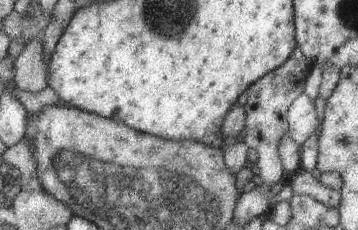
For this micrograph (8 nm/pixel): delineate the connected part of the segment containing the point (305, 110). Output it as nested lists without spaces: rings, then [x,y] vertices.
[[[304,93],[290,105],[287,119],[289,122],[289,135],[299,147],[302,147],[302,144],[320,126],[314,100]]]

